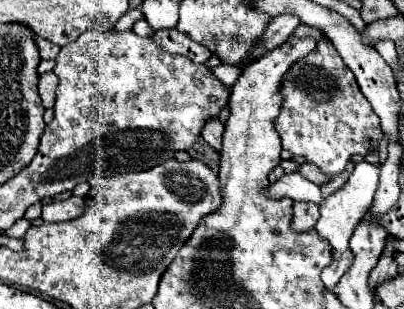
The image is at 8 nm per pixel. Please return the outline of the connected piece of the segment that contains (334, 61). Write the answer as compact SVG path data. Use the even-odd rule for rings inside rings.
M299 25L293 31L293 37L295 35L297 37L311 37L313 33L317 33L317 49L313 49L313 53L309 53L309 57L303 57L301 61L295 61L289 67L289 73L285 75L285 81L281 81L283 105L281 105L279 117L275 119L275 129L281 137L283 149L291 151L293 155L305 157L309 163L315 163L323 173L335 177L337 173L345 171L347 161L353 155L363 155L365 157L369 151L377 151L379 143L383 139L383 131L379 129L379 117L373 113L369 101L365 101L353 73L343 63L337 49L333 47L333 43L321 31L305 27L305 25Z

